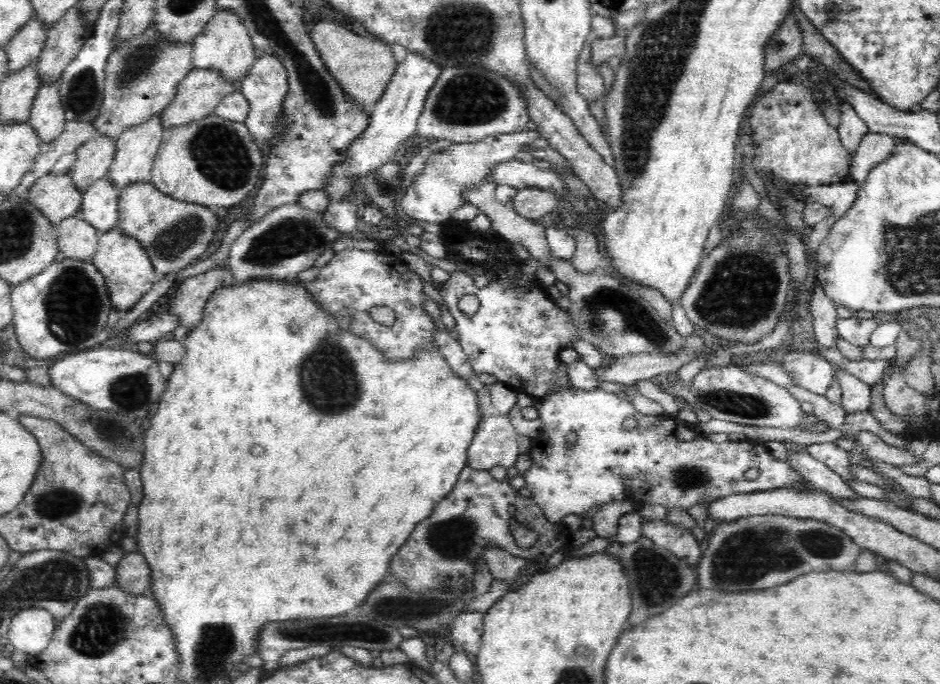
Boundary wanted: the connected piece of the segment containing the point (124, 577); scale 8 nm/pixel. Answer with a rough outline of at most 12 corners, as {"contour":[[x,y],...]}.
{"contour":[[126,553],[116,565],[115,584],[144,595],[154,590],[151,565]]}

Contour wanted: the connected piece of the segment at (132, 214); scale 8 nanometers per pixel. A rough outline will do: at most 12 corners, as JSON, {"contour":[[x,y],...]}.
{"contour":[[151,182],[119,189],[119,226],[158,275],[202,258],[218,218]]}

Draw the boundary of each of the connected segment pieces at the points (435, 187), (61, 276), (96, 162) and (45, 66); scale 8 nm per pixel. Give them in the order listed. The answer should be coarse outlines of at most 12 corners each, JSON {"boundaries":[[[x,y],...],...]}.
{"boundaries":[[[538,131],[454,143],[427,158],[402,210],[444,223],[484,184],[493,165],[514,159]],[[58,258],[12,287],[21,350],[99,346],[112,301],[91,263]],[[97,135],[76,151],[68,170],[83,193],[106,178],[115,139]],[[78,9],[46,30],[41,87],[61,81],[88,38]]]}

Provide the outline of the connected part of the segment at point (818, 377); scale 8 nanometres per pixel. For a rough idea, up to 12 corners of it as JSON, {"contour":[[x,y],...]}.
{"contour":[[788,350],[781,366],[793,383],[822,396],[831,362],[806,350]]}

